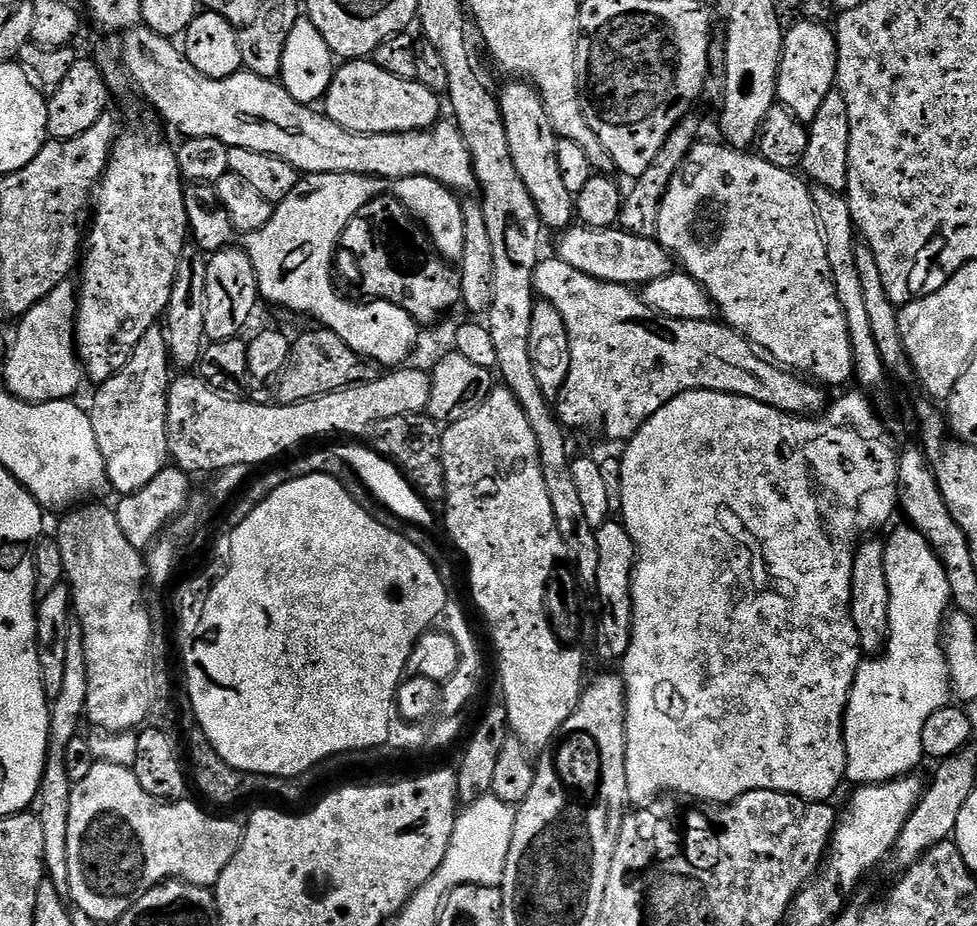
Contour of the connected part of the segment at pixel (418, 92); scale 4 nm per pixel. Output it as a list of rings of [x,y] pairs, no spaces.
[[[371,59],[350,60],[333,71],[322,111],[338,126],[351,132],[390,134],[391,132],[422,132],[441,119],[442,100],[437,93],[426,90],[417,80],[394,78]]]

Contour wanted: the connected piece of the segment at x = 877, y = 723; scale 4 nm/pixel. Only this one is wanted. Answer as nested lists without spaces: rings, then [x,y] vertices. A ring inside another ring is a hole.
[[[903,526],[904,528],[896,528],[892,532],[892,537],[887,537],[886,547],[884,549],[884,557],[886,558],[886,582],[890,586],[890,626],[888,627],[888,643],[884,645],[882,654],[875,658],[868,658],[861,663],[860,669],[856,672],[856,681],[850,690],[850,698],[848,705],[844,711],[844,745],[846,746],[846,770],[845,777],[849,781],[853,780],[853,785],[863,786],[865,784],[885,784],[891,780],[899,780],[900,777],[915,773],[919,766],[920,760],[925,759],[922,750],[922,726],[926,726],[926,718],[930,718],[930,714],[934,714],[938,710],[949,707],[950,701],[953,699],[952,682],[948,674],[948,659],[944,656],[944,645],[942,643],[942,633],[946,623],[946,617],[950,612],[950,605],[953,603],[950,594],[950,582],[946,578],[946,570],[942,566],[942,562],[936,557],[936,551],[929,548],[926,538],[922,538],[922,534],[918,534],[918,530],[911,526]]]

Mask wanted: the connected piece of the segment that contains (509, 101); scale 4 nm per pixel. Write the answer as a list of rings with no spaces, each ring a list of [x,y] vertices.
[[[512,83],[516,84],[508,84],[498,92],[498,99],[514,164],[526,190],[530,190],[530,198],[534,198],[540,223],[548,230],[567,230],[576,220],[576,202],[573,192],[566,190],[558,171],[558,137],[554,126],[550,126],[550,114],[546,114],[540,93],[531,83]]]

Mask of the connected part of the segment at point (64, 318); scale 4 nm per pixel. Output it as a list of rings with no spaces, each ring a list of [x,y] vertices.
[[[65,282],[42,298],[28,313],[19,317],[16,328],[16,341],[8,352],[8,361],[4,364],[2,382],[11,396],[25,400],[28,404],[45,404],[55,400],[72,400],[79,390],[80,383],[85,383],[84,366],[80,363],[76,351],[76,309],[78,307],[78,288],[75,283]]]

